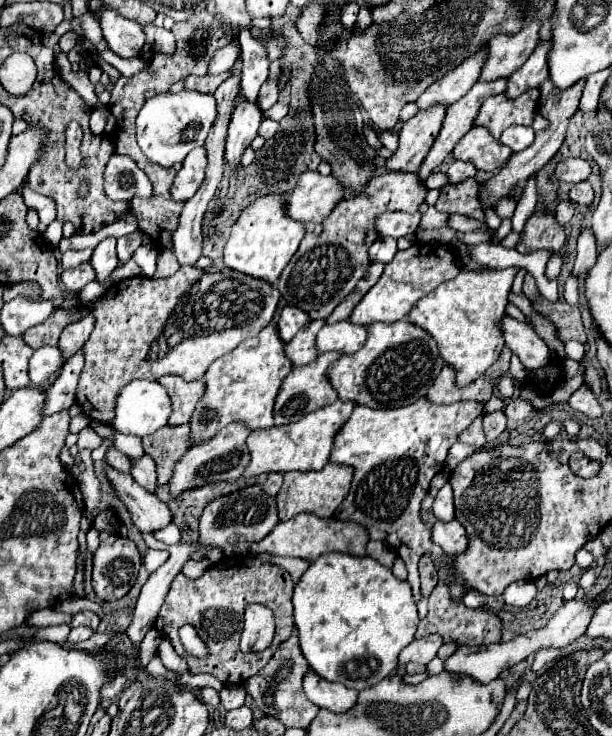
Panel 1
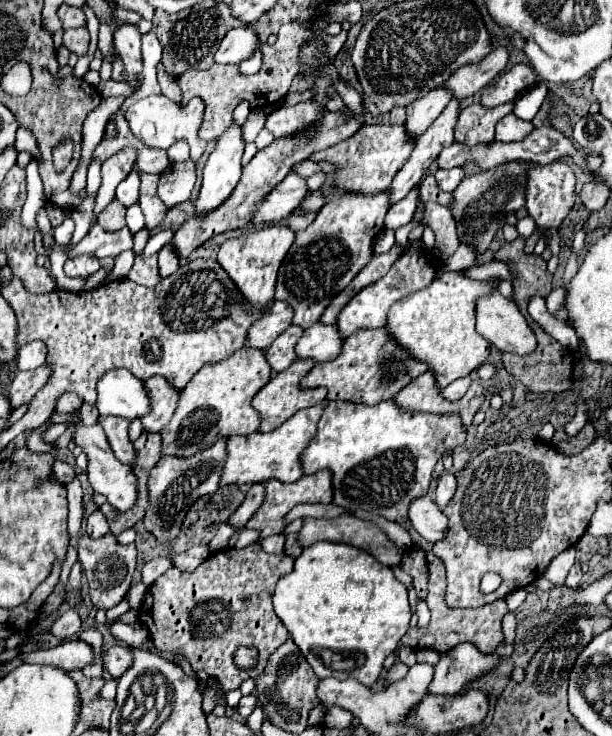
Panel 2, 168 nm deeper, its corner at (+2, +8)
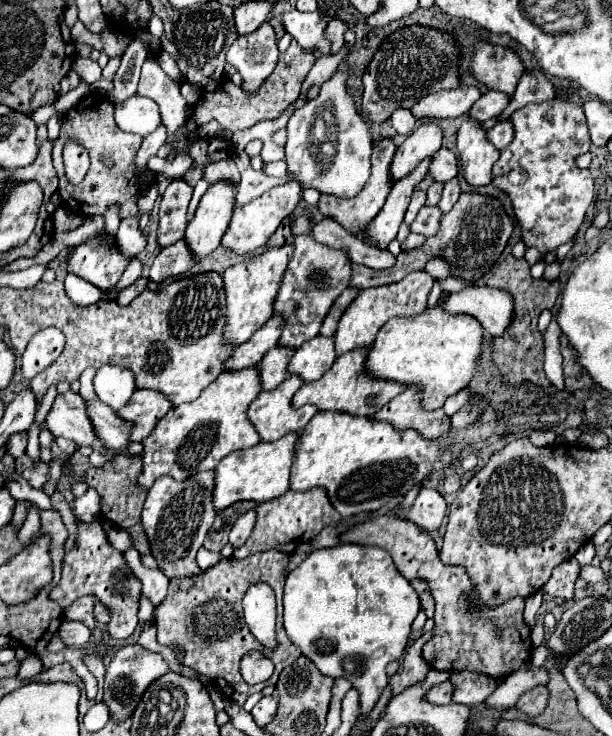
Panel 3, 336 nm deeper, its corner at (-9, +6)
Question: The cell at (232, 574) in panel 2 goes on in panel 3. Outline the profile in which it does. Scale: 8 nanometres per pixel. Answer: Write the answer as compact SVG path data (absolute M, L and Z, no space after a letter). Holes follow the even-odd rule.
M268 549L268 551L262 551L262 553L250 555L250 557L246 557L246 559L234 559L234 557L230 557L230 559L220 561L218 565L214 565L214 567L202 571L200 575L194 575L194 577L192 577L192 579L194 579L194 585L192 585L190 589L186 589L186 591L180 589L182 577L170 579L168 595L166 595L166 599L156 607L154 625L156 625L156 629L158 629L158 643L160 643L160 645L166 645L166 647L176 647L176 649L180 649L180 651L182 651L182 663L184 663L184 665L188 665L188 667L196 669L198 673L202 673L204 677L216 681L216 685L222 689L222 693L224 693L224 697L226 697L228 701L234 701L234 703L238 703L238 705L244 705L244 701L246 701L248 695L252 695L252 693L256 693L256 691L262 691L266 685L276 685L280 671L282 671L286 665L290 665L292 661L296 661L296 657L300 655L300 649L286 637L286 631L284 631L284 627L282 627L282 587L284 587L284 581L286 581L288 563L290 563L290 555L286 555L286 553L278 551L278 549ZM260 581L268 583L268 585L274 589L274 593L276 593L276 603L278 603L276 641L278 641L278 645L276 645L274 649L268 649L268 647L264 647L258 639L254 639L254 635L250 633L250 629L248 629L248 625L246 625L246 621L244 621L244 615L242 615L242 595L246 593L246 589L248 589L250 585L260 583ZM252 649L262 651L262 653L264 653L268 659L272 659L272 663L276 665L274 675L272 675L268 681L260 683L260 685L248 685L248 683L242 679L242 675L240 675L240 659L242 659L244 653L248 653L248 651L252 651Z

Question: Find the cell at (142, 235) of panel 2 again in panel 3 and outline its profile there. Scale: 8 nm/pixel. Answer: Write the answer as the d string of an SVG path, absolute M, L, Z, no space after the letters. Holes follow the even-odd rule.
M134 257L134 259L130 259L128 269L124 271L124 275L118 281L118 291L124 289L124 287L128 287L128 285L132 285L140 275L142 275L142 261L138 257Z

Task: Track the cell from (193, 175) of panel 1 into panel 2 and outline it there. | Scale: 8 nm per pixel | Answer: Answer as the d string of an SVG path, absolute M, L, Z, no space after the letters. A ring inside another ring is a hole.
M191 159L183 163L171 163L159 179L157 195L167 209L173 209L191 197L193 185L195 185L195 163Z

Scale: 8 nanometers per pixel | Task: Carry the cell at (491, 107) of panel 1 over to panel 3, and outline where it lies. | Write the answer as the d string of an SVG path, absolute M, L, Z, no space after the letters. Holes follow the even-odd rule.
M466 117L458 131L458 153L464 177L472 185L488 185L492 181L492 167L500 159L500 151L492 145L480 121Z

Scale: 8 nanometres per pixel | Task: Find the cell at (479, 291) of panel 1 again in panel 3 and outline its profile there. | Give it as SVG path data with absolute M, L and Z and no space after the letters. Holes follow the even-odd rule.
M440 303L420 315L394 317L378 333L368 351L368 371L404 385L422 385L424 409L440 409L444 401L464 389L478 373L484 349L484 329L472 315L452 315Z

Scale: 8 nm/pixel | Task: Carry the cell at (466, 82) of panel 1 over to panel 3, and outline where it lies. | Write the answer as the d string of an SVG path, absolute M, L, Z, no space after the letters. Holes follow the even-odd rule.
M422 121L420 127L398 147L394 161L392 161L392 179L398 181L400 177L408 175L418 161L424 157L432 157L436 149L442 145L442 129L438 123Z

